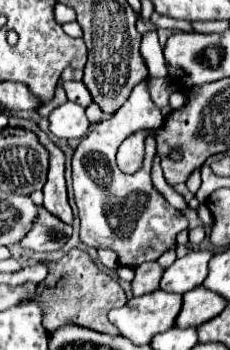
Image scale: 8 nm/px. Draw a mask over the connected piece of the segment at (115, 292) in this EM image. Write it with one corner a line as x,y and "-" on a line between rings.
78,248
70,250
62,260
44,262
44,264
50,266
50,274
38,284
34,298
26,302
38,302
38,306
42,306
42,312
44,312
42,324
48,332
60,328
66,322
74,322
74,324
92,328
96,332
118,334
118,328
112,326
106,318
110,308
120,308
126,304
126,294
116,280
100,272
98,266
92,262
92,258

